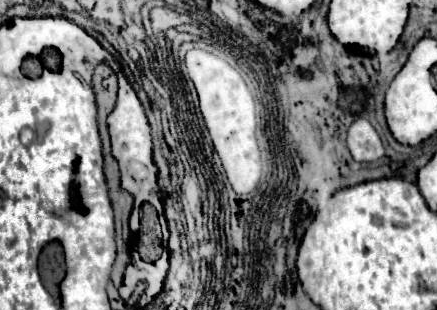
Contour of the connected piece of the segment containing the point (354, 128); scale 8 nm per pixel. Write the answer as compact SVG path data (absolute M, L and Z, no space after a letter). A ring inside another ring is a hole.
M357 118L349 126L347 146L349 146L353 160L357 162L373 162L385 154L377 130L365 118Z

